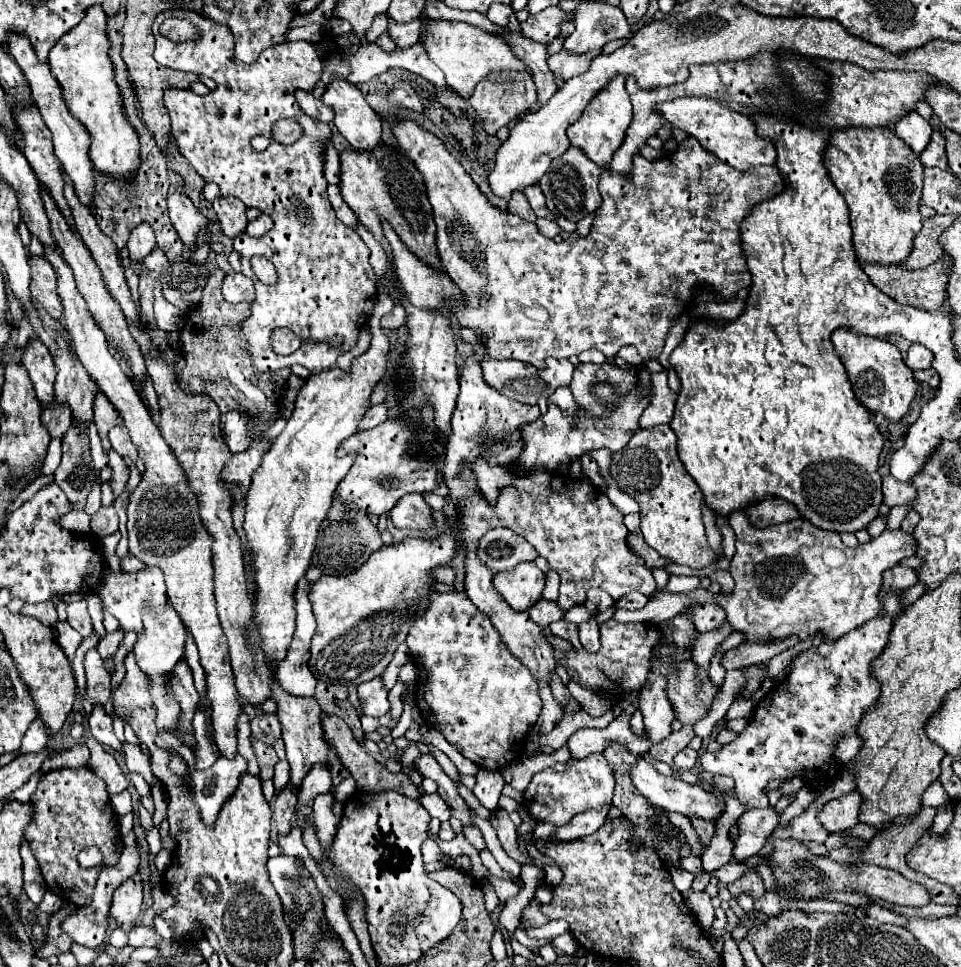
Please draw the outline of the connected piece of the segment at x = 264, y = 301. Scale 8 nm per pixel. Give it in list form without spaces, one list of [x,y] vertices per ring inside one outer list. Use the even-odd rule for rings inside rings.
[[[171,9],[157,15],[153,23],[155,33],[154,59],[161,65],[173,70],[201,73],[211,77],[217,83],[217,89],[211,91],[205,97],[195,95],[193,91],[181,91],[181,89],[167,89],[165,91],[165,107],[171,117],[171,131],[179,141],[179,151],[187,157],[187,161],[193,165],[193,169],[207,181],[217,183],[223,197],[237,197],[247,207],[257,207],[259,211],[273,217],[273,229],[265,233],[263,237],[249,237],[249,235],[237,235],[233,241],[233,247],[241,253],[241,273],[255,283],[255,301],[251,305],[251,315],[241,323],[241,333],[247,343],[247,353],[257,371],[279,371],[289,365],[303,365],[311,373],[319,373],[325,369],[335,367],[335,359],[351,349],[357,341],[359,329],[369,321],[373,315],[373,307],[377,303],[377,275],[373,267],[369,265],[369,249],[359,237],[359,233],[353,227],[347,227],[335,217],[335,211],[327,197],[327,181],[323,177],[323,149],[325,143],[331,139],[331,129],[327,123],[321,123],[309,115],[305,115],[297,101],[295,91],[313,91],[317,79],[321,77],[321,59],[317,57],[315,45],[311,41],[295,41],[295,43],[283,43],[273,45],[265,49],[259,59],[251,65],[245,65],[235,59],[233,55],[233,35],[225,25],[219,25],[215,21],[205,19],[199,13],[183,11],[183,9]],[[167,17],[179,17],[191,21],[199,29],[199,37],[175,43],[159,33],[159,25]],[[279,119],[293,119],[303,127],[303,135],[293,145],[283,145],[273,139],[273,125]],[[255,135],[263,135],[271,139],[271,145],[263,153],[255,153],[251,147],[251,139]],[[261,255],[269,259],[277,269],[277,283],[265,285],[261,283],[253,269],[251,269],[251,257]],[[275,327],[287,327],[301,339],[301,347],[287,355],[275,355],[271,349],[271,331]],[[341,335],[341,345],[331,345],[331,337]]]

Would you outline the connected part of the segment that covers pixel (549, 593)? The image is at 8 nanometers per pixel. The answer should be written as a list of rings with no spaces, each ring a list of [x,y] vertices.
[[[551,569],[549,575],[547,575],[545,589],[543,589],[543,597],[549,599],[549,601],[555,601],[557,599],[557,591],[559,591],[559,573]]]

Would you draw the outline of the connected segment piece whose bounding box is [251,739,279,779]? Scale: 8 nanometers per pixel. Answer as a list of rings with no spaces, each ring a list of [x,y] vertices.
[[[251,739],[251,745],[253,745],[255,755],[257,755],[257,761],[259,761],[261,779],[271,779],[273,777],[273,767],[279,761],[275,749],[271,745],[263,743],[263,741],[257,741],[257,739]]]

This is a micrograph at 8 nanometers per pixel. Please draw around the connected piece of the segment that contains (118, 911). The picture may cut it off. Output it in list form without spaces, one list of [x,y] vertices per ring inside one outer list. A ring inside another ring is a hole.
[[[135,873],[115,889],[111,917],[117,919],[121,929],[131,931],[135,919],[141,915],[141,903],[143,903],[143,879],[139,873]]]

